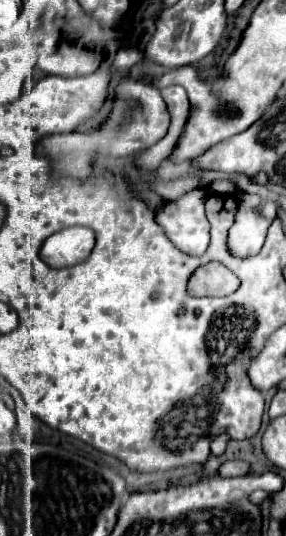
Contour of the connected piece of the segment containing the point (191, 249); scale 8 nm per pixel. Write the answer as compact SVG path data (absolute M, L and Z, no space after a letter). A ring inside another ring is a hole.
M192 191L188 195L182 195L180 199L168 203L160 213L158 213L158 223L164 227L168 239L186 255L202 257L210 245L210 223L204 215L204 199L206 191Z

